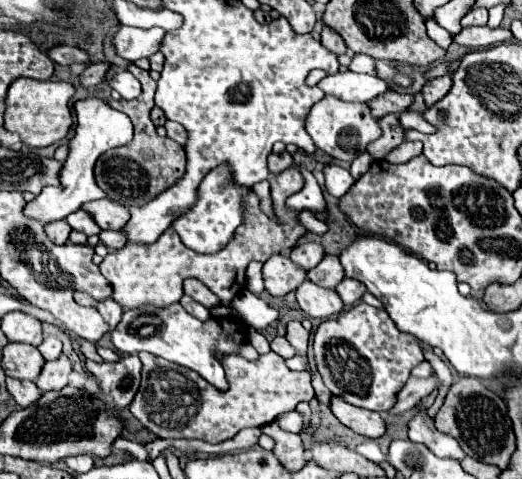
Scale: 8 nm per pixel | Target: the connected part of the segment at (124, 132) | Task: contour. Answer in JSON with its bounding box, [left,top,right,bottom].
[25,97,133,223]

